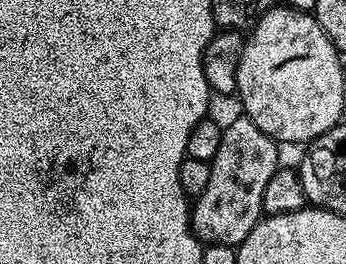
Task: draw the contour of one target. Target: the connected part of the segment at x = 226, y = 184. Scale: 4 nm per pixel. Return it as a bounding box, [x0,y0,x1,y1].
[190,115,281,247]

